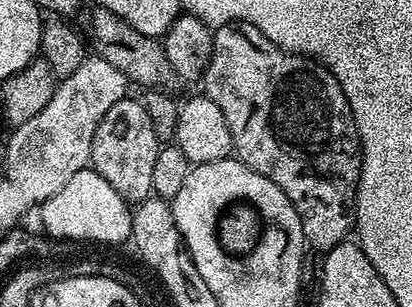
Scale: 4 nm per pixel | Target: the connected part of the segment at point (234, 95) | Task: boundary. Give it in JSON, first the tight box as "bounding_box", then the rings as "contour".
{"bounding_box":[204,23,362,253],"contour":[[[223,23],[214,31],[214,48],[212,49],[212,61],[208,61],[208,69],[204,76],[204,94],[216,105],[220,105],[220,113],[224,113],[224,121],[228,121],[228,129],[232,129],[232,141],[234,142],[233,154],[237,156],[245,167],[250,167],[256,173],[268,177],[292,201],[296,213],[300,217],[302,232],[307,244],[314,247],[319,253],[325,253],[336,245],[347,242],[351,238],[356,227],[356,200],[358,197],[358,182],[362,172],[362,146],[358,140],[356,121],[352,117],[350,97],[344,93],[342,82],[336,81],[334,73],[323,64],[314,62],[313,58],[304,55],[295,55],[293,50],[283,49],[277,42],[268,37],[256,25],[247,23]]]}

